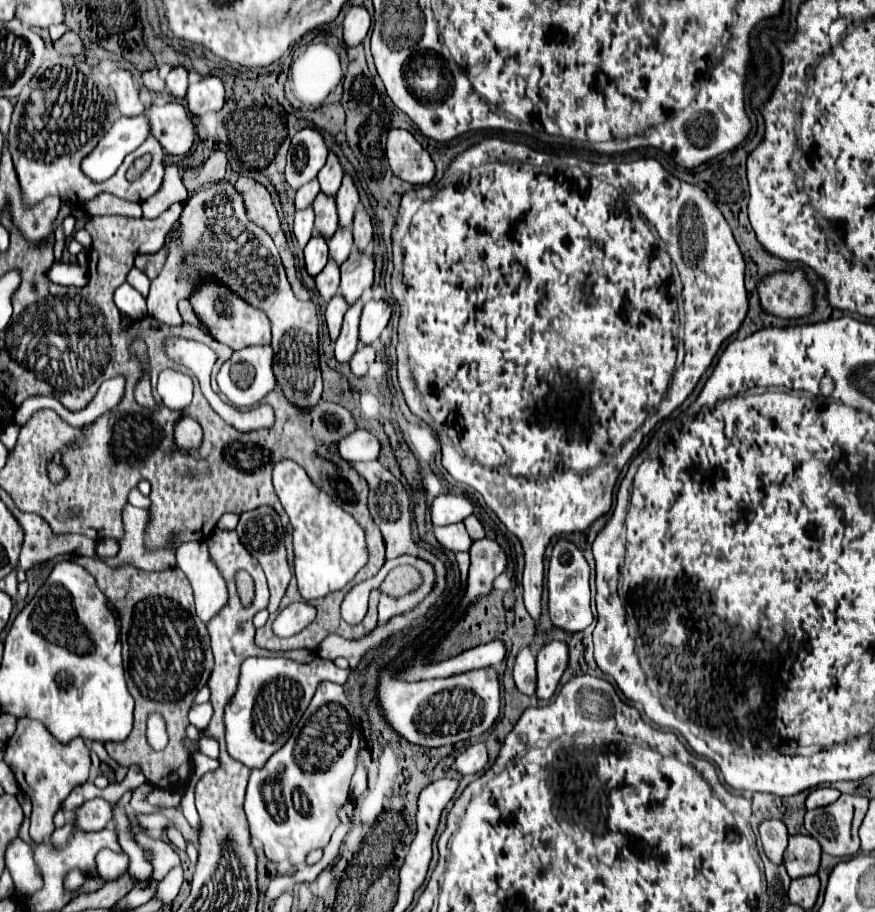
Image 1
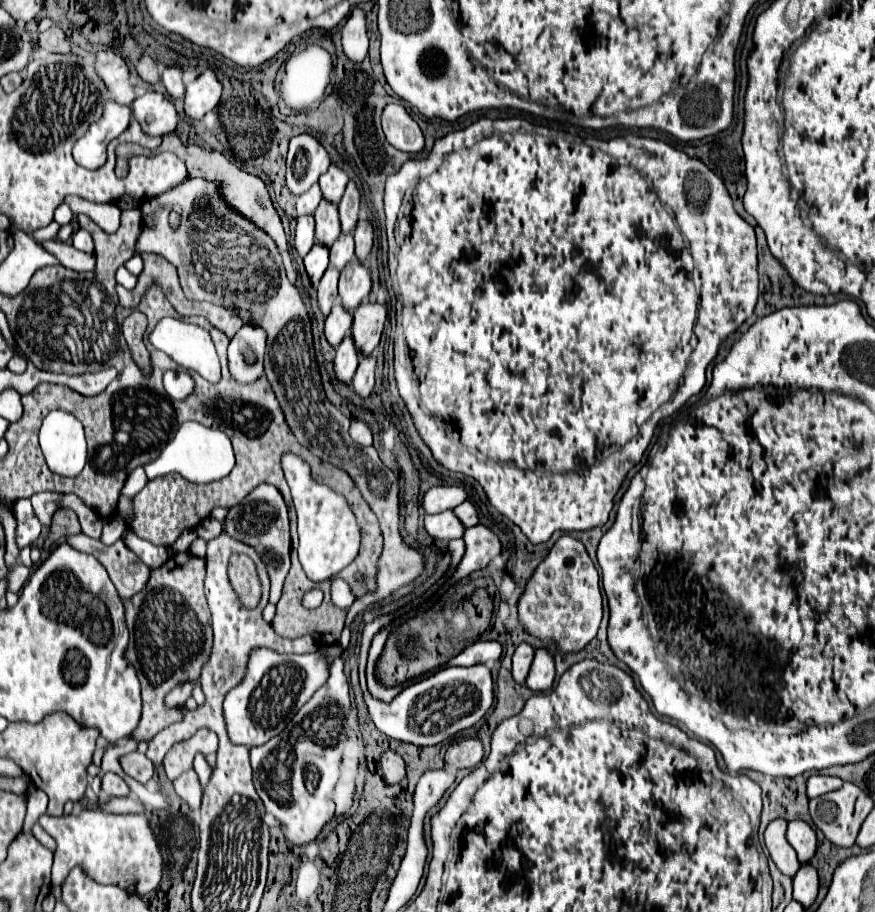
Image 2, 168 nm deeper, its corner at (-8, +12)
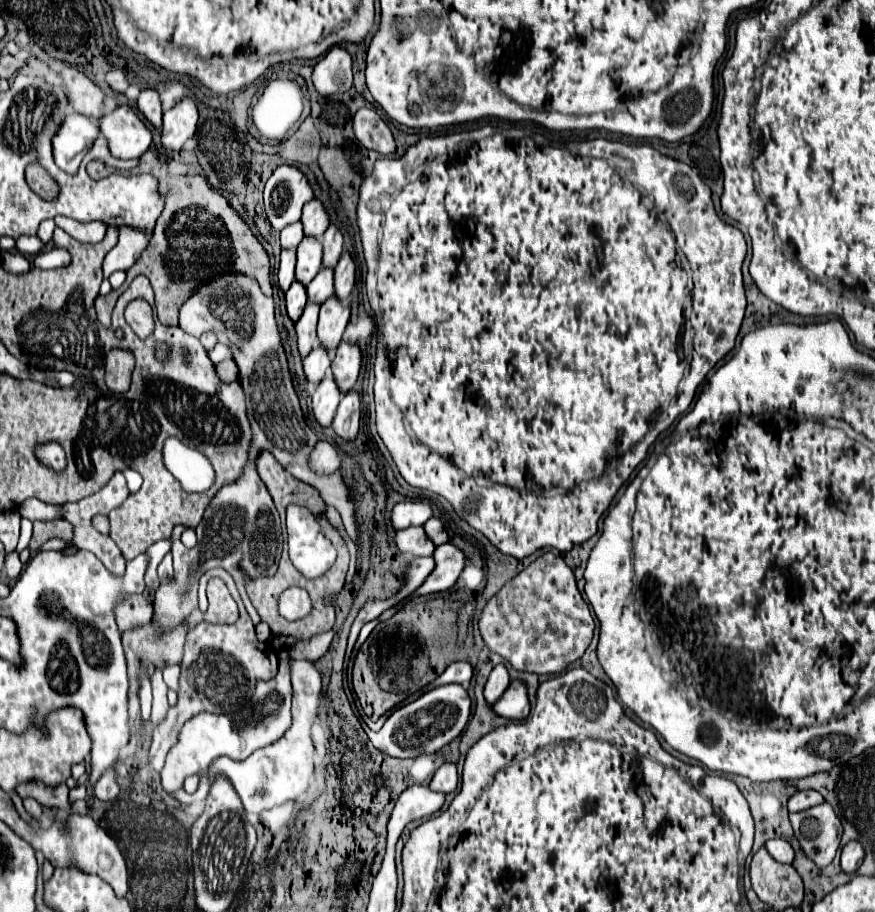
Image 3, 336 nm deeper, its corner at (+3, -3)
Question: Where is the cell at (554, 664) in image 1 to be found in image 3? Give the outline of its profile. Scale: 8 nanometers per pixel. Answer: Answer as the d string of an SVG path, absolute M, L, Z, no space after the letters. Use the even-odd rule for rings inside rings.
M512 681L504 695L492 705L492 711L504 719L526 719L530 713L530 701L524 683Z

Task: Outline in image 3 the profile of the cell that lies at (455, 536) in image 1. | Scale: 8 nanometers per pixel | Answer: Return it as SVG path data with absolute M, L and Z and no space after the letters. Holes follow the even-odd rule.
M406 527L406 529L396 531L394 543L400 553L414 555L414 557L432 555L432 551L434 551L434 543L428 539L428 535L424 533L422 527Z

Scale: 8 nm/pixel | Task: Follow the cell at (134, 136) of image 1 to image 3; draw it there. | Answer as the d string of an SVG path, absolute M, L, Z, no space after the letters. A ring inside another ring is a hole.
M68 113L64 123L60 125L60 131L56 131L56 135L52 137L52 153L56 165L62 171L74 175L82 157L92 147L98 135L100 131L96 121L80 113Z

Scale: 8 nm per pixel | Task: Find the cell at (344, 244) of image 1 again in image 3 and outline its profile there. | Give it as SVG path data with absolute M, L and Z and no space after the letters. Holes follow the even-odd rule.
M322 269L306 287L308 301L316 303L316 305L322 305L328 297L332 297L334 295L332 279L334 279L334 271L332 269Z

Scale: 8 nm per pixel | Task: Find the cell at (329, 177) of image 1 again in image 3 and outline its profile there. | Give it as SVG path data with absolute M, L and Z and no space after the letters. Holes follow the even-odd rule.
M312 199L304 205L302 211L302 225L304 225L304 237L314 237L320 239L324 235L324 231L328 229L328 215L326 209L320 201Z

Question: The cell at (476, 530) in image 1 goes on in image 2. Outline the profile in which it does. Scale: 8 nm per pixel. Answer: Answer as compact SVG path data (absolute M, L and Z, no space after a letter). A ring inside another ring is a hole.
M471 502L459 504L453 512L459 516L459 520L461 520L465 526L477 526L477 524L479 524L479 512L477 512L477 508L475 508Z

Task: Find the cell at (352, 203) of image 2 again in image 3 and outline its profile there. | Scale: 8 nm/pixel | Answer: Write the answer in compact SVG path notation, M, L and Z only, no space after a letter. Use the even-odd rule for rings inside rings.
M330 225L324 233L324 239L322 239L322 245L324 245L324 257L322 257L322 267L330 267L334 269L338 259L340 259L340 253L342 253L342 233Z

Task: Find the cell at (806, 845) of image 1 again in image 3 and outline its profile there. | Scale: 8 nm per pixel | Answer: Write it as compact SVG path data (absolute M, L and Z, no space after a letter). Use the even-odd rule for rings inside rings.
M770 839L770 841L766 841L764 847L766 847L766 849L770 851L770 855L772 855L776 861L780 861L780 863L792 863L792 861L794 861L794 851L792 851L790 843L784 841L784 839Z

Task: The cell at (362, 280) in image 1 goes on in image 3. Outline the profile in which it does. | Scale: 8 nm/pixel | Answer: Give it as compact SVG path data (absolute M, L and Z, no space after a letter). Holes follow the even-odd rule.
M330 297L320 307L320 319L318 319L318 341L324 349L334 351L340 341L342 333L350 319L350 307L342 305L336 297Z

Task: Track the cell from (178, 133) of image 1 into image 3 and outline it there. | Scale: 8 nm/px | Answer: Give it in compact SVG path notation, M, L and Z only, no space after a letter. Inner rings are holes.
M120 105L98 121L100 135L106 137L108 149L116 159L140 157L152 143L148 125L134 113L132 107Z

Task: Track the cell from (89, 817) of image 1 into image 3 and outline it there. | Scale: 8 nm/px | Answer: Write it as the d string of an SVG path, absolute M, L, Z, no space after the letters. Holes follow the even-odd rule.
M104 773L96 785L94 785L94 793L98 799L102 801L114 801L120 793L120 785L118 785L118 775L114 773Z

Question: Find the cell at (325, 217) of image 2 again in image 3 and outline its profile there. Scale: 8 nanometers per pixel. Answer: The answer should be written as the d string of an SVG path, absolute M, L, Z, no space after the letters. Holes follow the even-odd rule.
M302 239L298 245L298 261L296 261L296 281L308 285L322 267L322 243L316 239Z

